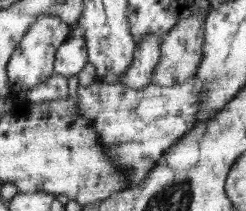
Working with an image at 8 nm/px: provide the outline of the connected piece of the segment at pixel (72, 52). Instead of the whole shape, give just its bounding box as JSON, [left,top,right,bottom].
[55,23,88,79]

